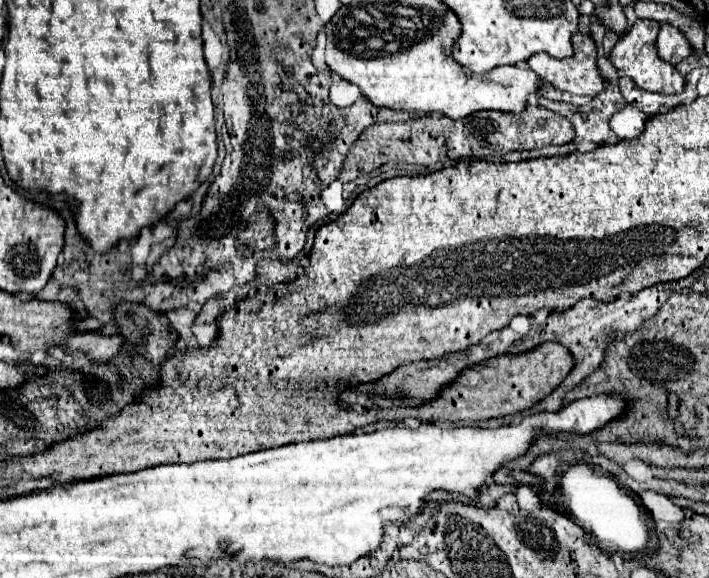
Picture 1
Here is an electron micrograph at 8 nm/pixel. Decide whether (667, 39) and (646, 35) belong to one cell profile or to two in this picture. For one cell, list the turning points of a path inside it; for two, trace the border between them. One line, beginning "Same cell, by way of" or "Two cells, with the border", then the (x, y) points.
Two cells, with the border (661, 23), (661, 28), (656, 42), (658, 54), (661, 56), (661, 59), (667, 60), (667, 63), (677, 65)

